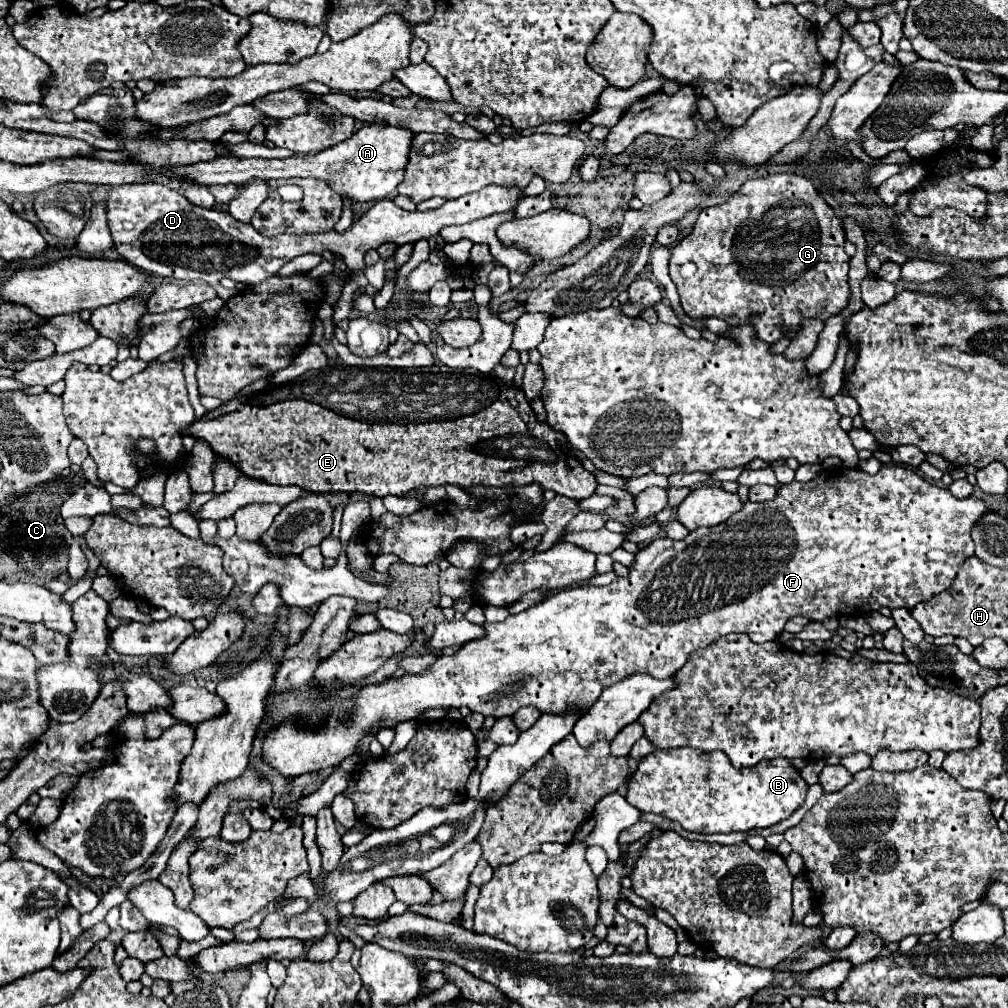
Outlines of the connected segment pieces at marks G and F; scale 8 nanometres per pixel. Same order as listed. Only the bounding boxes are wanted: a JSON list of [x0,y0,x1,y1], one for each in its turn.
[[669,172,849,344],[261,466,987,778]]

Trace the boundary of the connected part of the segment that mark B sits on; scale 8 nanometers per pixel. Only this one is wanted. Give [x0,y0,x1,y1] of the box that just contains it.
[625,748,805,834]

